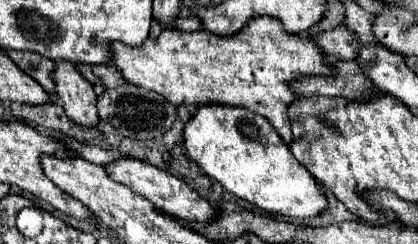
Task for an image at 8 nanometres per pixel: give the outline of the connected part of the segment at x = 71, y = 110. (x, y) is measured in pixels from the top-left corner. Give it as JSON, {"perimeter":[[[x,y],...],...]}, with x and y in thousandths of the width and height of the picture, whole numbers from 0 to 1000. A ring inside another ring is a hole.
{"perimeter":[[[136,250],[136,283],[127,299],[136,340],[136,398],[151,422],[160,480],[199,520],[232,520],[232,389],[222,348],[208,340],[184,291],[179,266],[165,250]]]}

